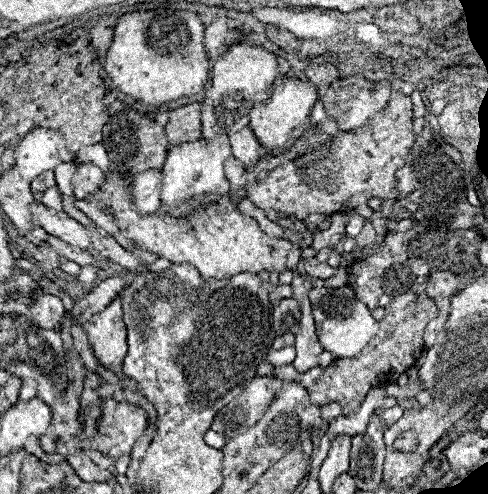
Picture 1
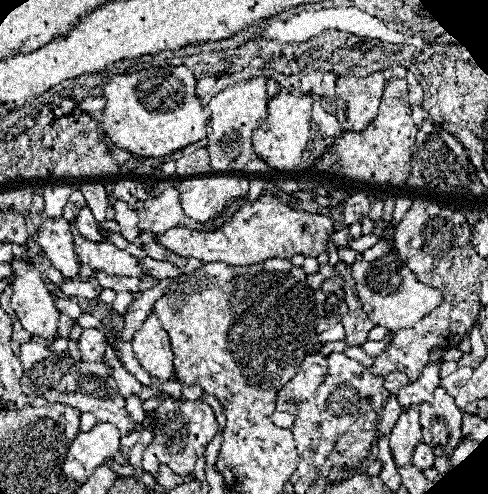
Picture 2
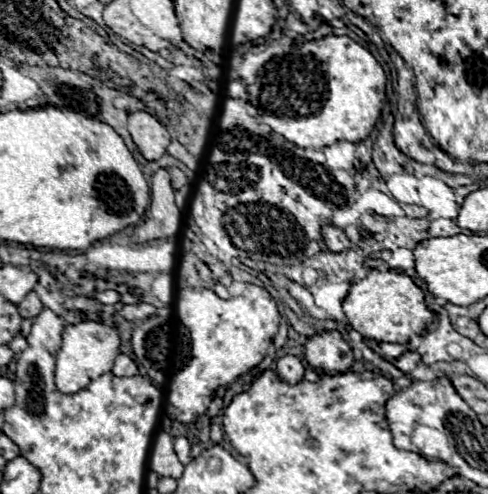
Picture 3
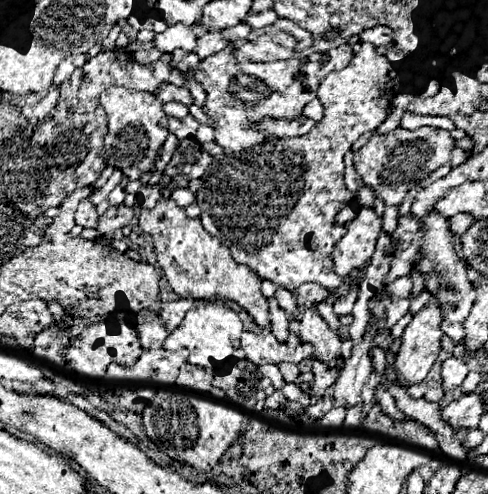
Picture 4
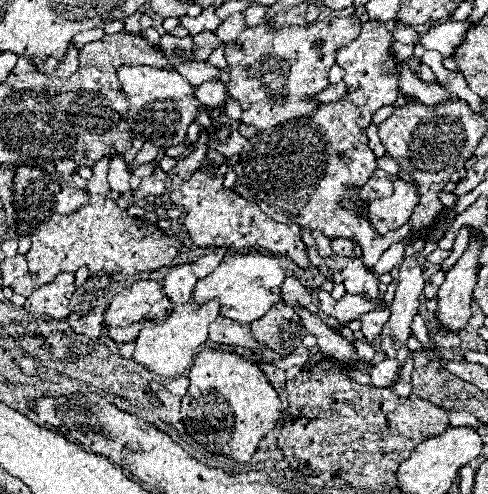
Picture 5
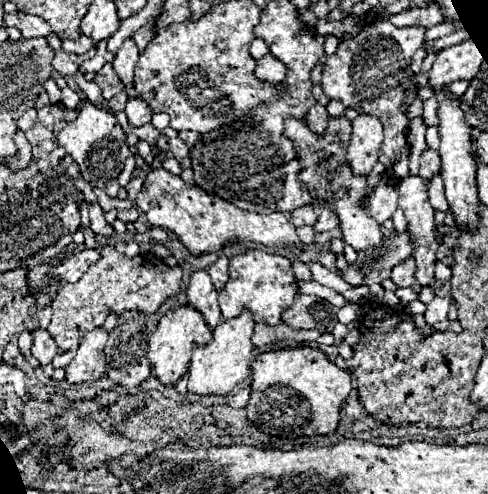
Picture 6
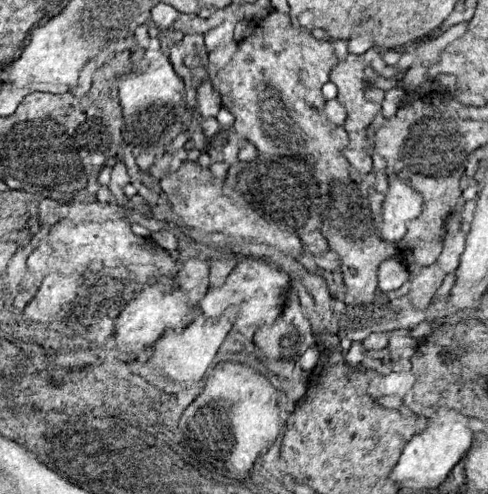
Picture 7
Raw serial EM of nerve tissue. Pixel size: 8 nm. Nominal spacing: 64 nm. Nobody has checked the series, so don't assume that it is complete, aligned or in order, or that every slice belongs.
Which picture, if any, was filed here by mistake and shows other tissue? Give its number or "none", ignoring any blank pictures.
3

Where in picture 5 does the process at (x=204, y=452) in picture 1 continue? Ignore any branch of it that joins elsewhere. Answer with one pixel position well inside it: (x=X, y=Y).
(x=296, y=172)

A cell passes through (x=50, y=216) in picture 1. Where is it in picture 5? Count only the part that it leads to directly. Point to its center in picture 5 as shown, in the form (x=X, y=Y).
(x=359, y=278)

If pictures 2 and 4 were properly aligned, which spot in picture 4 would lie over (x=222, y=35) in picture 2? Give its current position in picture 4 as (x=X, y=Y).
(x=90, y=428)

